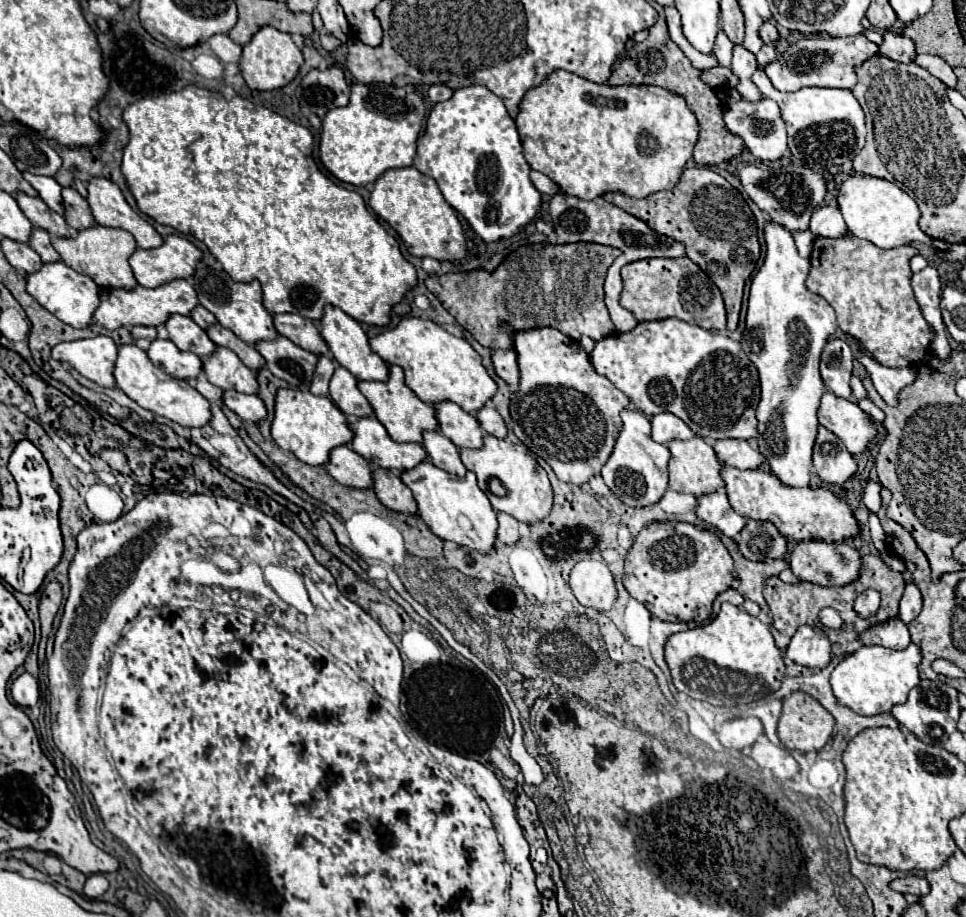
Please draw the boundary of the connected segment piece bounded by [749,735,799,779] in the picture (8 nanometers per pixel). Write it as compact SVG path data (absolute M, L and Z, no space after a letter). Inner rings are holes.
M759 737L759 741L751 747L749 755L761 769L769 769L779 779L791 779L799 773L797 761L791 757L791 753L783 747L773 745L767 737Z

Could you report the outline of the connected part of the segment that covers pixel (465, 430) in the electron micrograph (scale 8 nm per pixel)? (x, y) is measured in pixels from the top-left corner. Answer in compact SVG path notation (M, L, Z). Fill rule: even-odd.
M439 401L433 407L439 431L447 439L451 439L459 449L479 449L479 445L483 445L483 431L479 429L479 423L471 413L463 411L459 405L451 401Z

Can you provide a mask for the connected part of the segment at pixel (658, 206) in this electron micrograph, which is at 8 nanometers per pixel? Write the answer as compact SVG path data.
M695 167L685 169L679 183L669 191L659 191L645 199L633 199L623 193L605 193L603 199L645 221L655 233L683 243L685 255L719 287L727 309L727 329L737 329L743 287L755 269L761 245L757 239L755 217L741 193L733 189L729 181L707 167Z

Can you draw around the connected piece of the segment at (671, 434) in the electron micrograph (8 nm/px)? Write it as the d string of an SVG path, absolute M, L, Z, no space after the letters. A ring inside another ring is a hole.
M659 413L651 419L651 439L657 443L667 443L671 439L691 439L695 433L673 413Z

